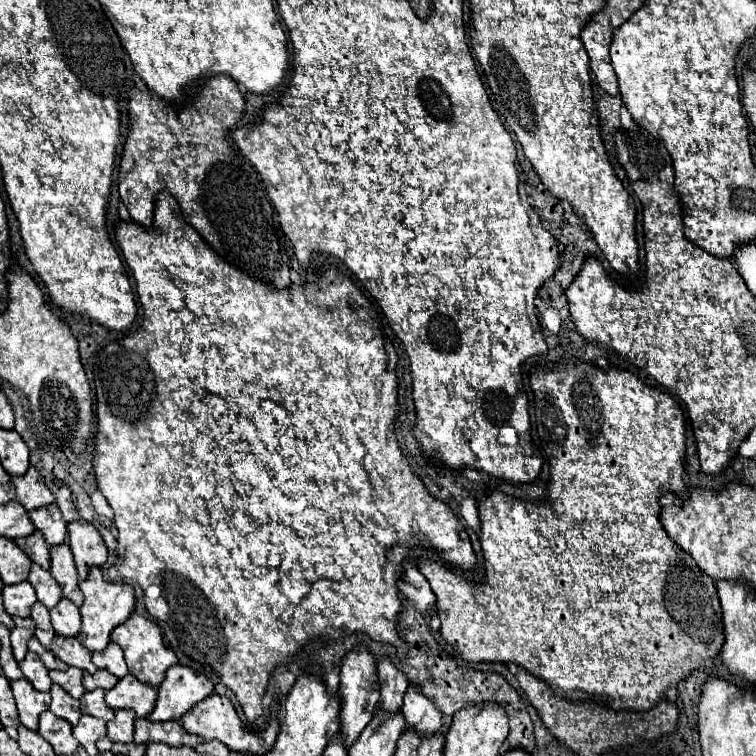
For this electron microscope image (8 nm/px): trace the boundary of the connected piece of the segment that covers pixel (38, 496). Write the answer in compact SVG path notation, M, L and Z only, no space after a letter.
M29 467L25 475L11 479L17 489L17 501L27 509L33 511L37 507L45 507L49 503L55 503L55 495L45 485L41 473L35 467Z

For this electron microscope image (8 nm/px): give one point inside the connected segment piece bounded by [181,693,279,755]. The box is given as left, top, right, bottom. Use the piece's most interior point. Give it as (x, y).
(214, 718)

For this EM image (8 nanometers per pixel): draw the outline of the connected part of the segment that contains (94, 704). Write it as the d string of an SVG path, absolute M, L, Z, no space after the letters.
M95 689L95 691L85 693L81 697L81 713L89 713L93 717L111 721L115 717L115 713L113 713L111 707L107 707L103 697L105 697L105 689Z

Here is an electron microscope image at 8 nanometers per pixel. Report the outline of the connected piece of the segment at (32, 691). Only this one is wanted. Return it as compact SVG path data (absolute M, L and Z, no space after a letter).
M17 679L11 683L13 695L15 695L15 703L19 709L19 719L21 723L35 731L37 729L37 719L43 711L49 709L49 701L51 701L51 693L43 693L37 691L27 679Z

